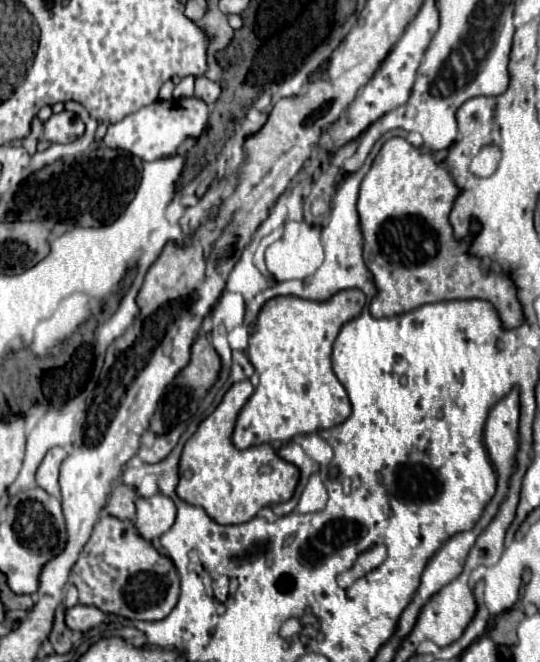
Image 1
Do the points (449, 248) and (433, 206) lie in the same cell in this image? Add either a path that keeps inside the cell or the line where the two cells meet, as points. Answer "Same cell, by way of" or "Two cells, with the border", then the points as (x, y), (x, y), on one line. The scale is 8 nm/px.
Same cell, by way of (443, 226)

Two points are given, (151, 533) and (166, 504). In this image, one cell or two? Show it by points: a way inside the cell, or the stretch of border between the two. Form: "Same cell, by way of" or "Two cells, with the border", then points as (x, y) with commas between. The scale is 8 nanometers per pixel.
Same cell, by way of (165, 524)

